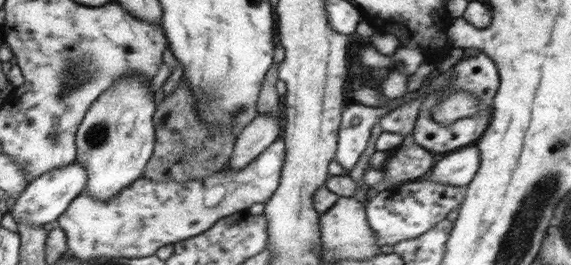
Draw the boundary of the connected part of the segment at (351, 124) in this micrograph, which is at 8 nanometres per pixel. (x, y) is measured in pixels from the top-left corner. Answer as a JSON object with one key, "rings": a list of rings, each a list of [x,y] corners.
{"rings":[[[354,102],[347,105],[341,113],[338,150],[334,160],[348,173],[366,150],[374,125],[389,111],[386,107],[369,107]]]}

